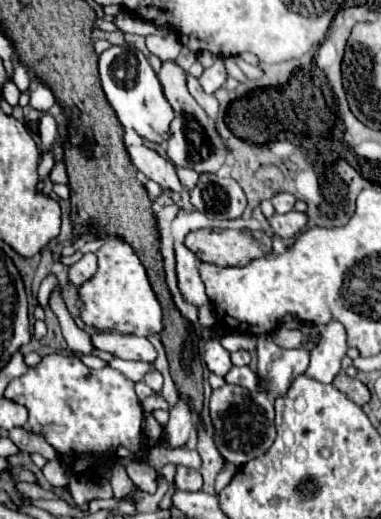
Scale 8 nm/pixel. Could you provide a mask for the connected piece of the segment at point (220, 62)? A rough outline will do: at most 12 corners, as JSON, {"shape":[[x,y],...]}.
{"shape":[[218,57],[212,67],[204,69],[200,85],[206,93],[224,87],[226,65]]}

